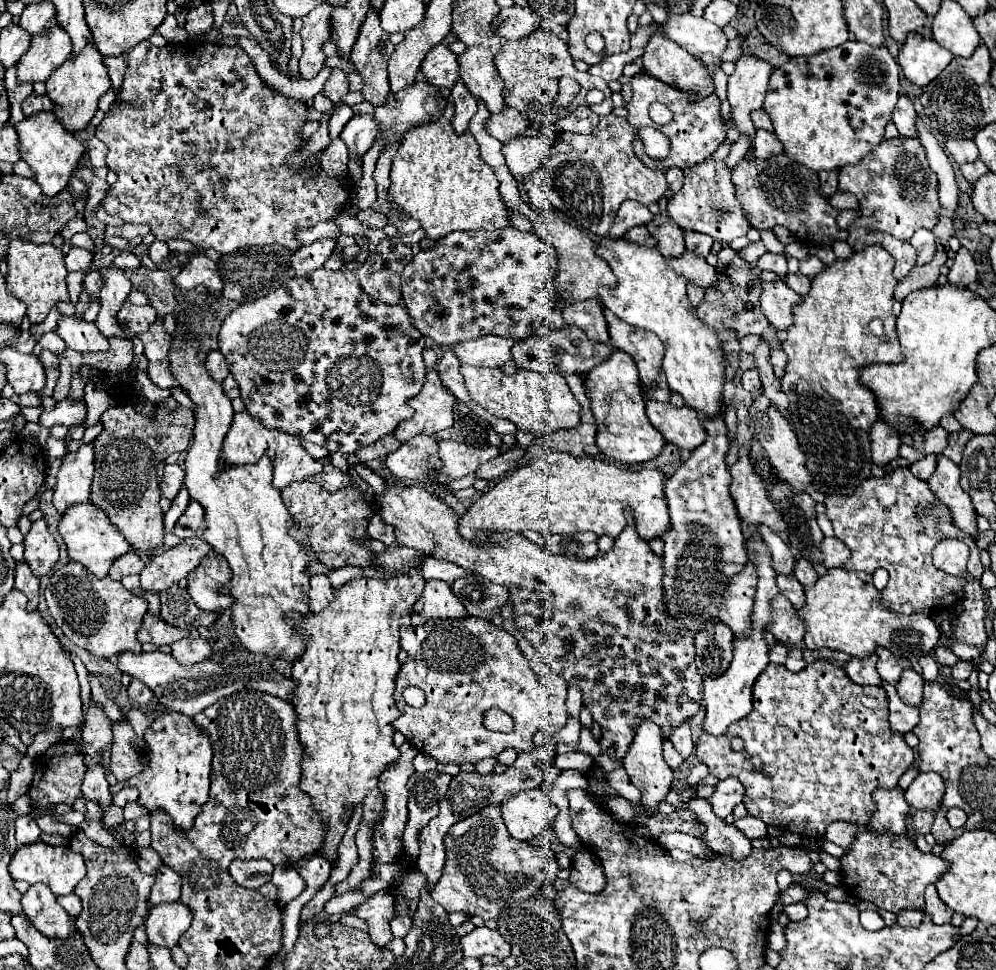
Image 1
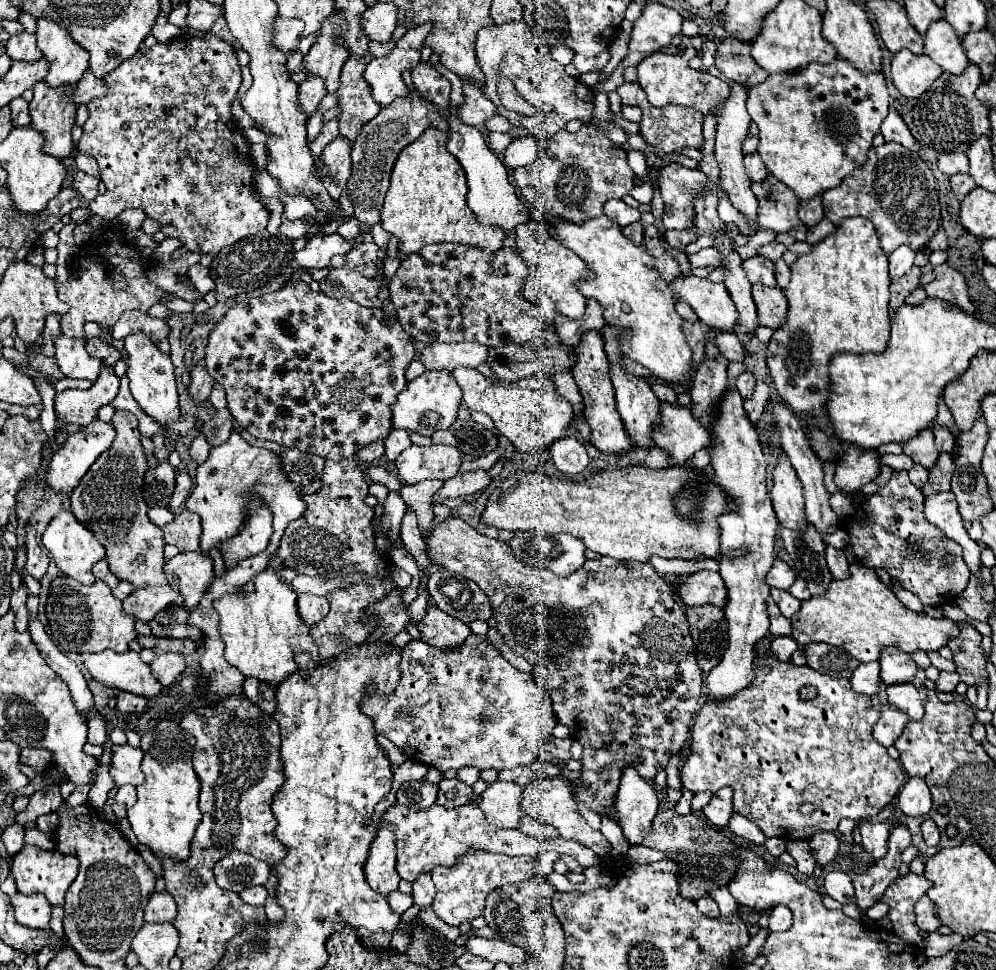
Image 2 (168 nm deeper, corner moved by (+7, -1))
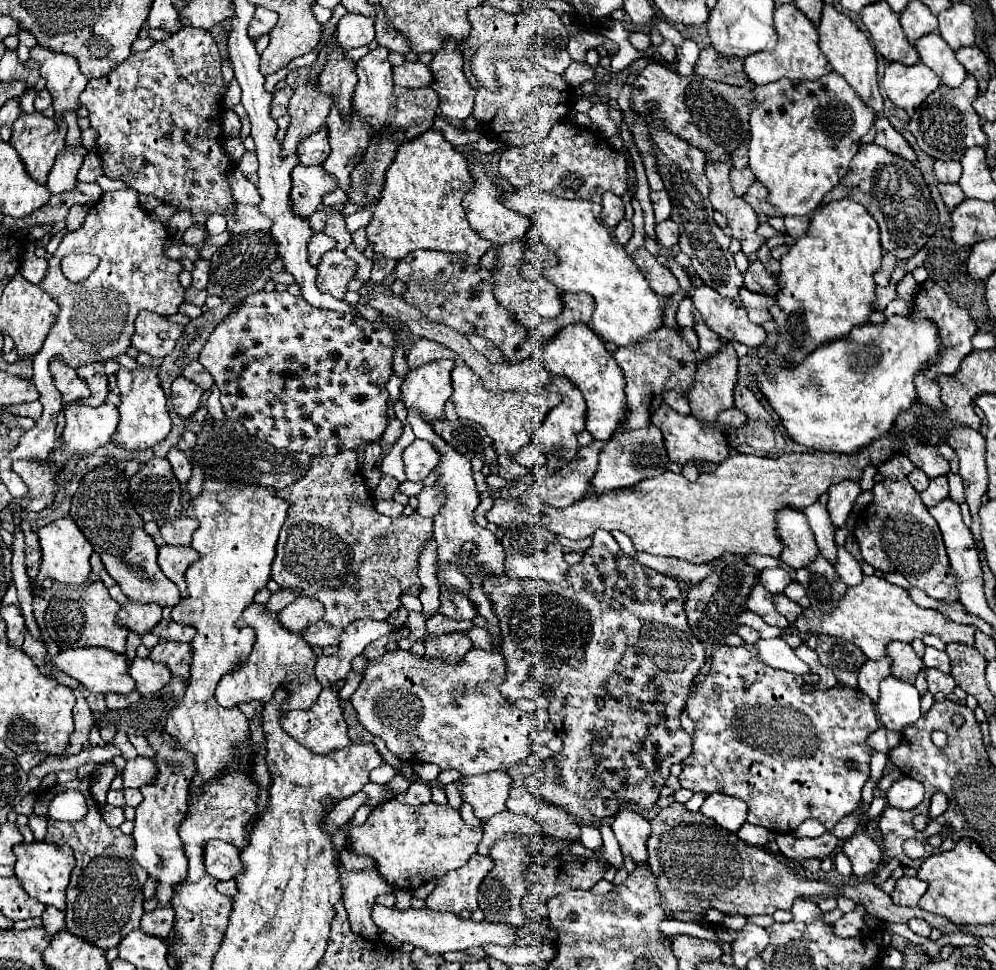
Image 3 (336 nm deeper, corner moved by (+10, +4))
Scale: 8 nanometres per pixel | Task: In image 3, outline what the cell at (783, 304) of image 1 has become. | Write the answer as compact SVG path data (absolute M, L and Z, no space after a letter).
M741 288L739 290L739 298L747 310L747 316L751 322L755 324L763 324L763 322L769 322L771 320L771 314L769 314L769 308L773 306L775 298L773 296L763 296L763 294L755 294L755 292L749 292L747 288Z

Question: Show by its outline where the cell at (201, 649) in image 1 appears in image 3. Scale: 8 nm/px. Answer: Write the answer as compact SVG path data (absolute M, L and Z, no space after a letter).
M135 658L131 662L129 674L137 682L137 692L143 696L155 694L171 680L169 666L165 666L165 662L155 662L151 658Z

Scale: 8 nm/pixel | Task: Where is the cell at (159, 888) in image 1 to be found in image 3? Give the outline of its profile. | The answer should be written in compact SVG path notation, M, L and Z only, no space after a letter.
M157 906L151 912L145 912L141 918L141 930L145 934L157 934L159 938L167 938L173 928L175 912L171 906Z

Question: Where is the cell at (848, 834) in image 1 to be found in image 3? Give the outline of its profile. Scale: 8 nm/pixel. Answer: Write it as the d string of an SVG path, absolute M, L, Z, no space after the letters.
M825 832L819 838L795 838L793 834L777 834L775 838L781 854L803 862L807 858L827 858L837 850L839 838L833 832Z

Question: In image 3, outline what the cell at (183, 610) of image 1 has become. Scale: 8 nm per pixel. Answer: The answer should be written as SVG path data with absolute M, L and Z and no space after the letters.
M161 620L153 630L155 636L165 638L165 640L177 640L177 642L191 642L195 636L195 628L193 626L183 626L177 624L173 620Z

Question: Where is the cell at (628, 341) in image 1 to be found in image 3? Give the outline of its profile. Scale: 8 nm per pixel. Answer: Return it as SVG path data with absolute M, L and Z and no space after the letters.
M621 424L613 438L607 442L603 452L599 454L599 470L593 476L593 486L595 492L605 492L605 490L615 490L615 488L625 488L633 486L645 478L655 478L669 466L669 456L665 452L663 444L663 434L657 426L649 424L645 430L625 430Z

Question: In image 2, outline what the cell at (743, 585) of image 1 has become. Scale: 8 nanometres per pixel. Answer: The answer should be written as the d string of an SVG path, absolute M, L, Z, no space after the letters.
M698 571L692 575L664 575L674 583L686 605L726 605L726 587L716 571Z

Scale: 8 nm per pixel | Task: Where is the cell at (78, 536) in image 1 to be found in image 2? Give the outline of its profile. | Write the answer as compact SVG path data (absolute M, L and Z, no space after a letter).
M62 511L58 513L48 529L44 531L42 535L42 543L44 547L48 549L48 553L52 555L56 567L66 575L66 577L72 577L84 585L92 585L96 581L96 577L92 575L92 565L100 559L104 559L104 547L96 541L96 537L72 515L72 511Z

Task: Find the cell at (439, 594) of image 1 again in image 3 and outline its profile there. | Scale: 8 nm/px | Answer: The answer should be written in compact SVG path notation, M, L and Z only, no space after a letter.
M449 632L449 634L429 634L425 638L425 658L443 658L445 662L459 662L465 652L473 646L471 638L465 632Z

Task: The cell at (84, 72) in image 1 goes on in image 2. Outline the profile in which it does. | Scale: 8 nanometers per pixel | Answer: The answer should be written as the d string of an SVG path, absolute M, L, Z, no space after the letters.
M40 81L34 85L34 99L28 103L28 109L30 109L30 119L32 119L32 127L36 131L42 133L44 137L44 145L42 145L42 151L46 155L52 155L56 159L66 159L70 153L72 153L72 125L74 125L74 119L76 119L76 105L72 103L72 91L74 87L58 87L58 89L50 89L46 81Z

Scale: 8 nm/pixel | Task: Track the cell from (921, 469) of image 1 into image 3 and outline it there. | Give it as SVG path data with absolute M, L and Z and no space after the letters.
M915 468L907 478L909 478L909 482L913 484L913 488L917 492L921 492L921 490L925 490L929 486L929 478L927 478L927 474L921 468Z

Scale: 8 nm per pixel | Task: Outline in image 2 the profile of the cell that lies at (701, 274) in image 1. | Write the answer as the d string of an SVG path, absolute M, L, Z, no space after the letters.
M688 275L674 279L670 285L680 301L688 303L696 311L704 325L724 333L734 331L738 315L724 283L712 283L708 279Z

